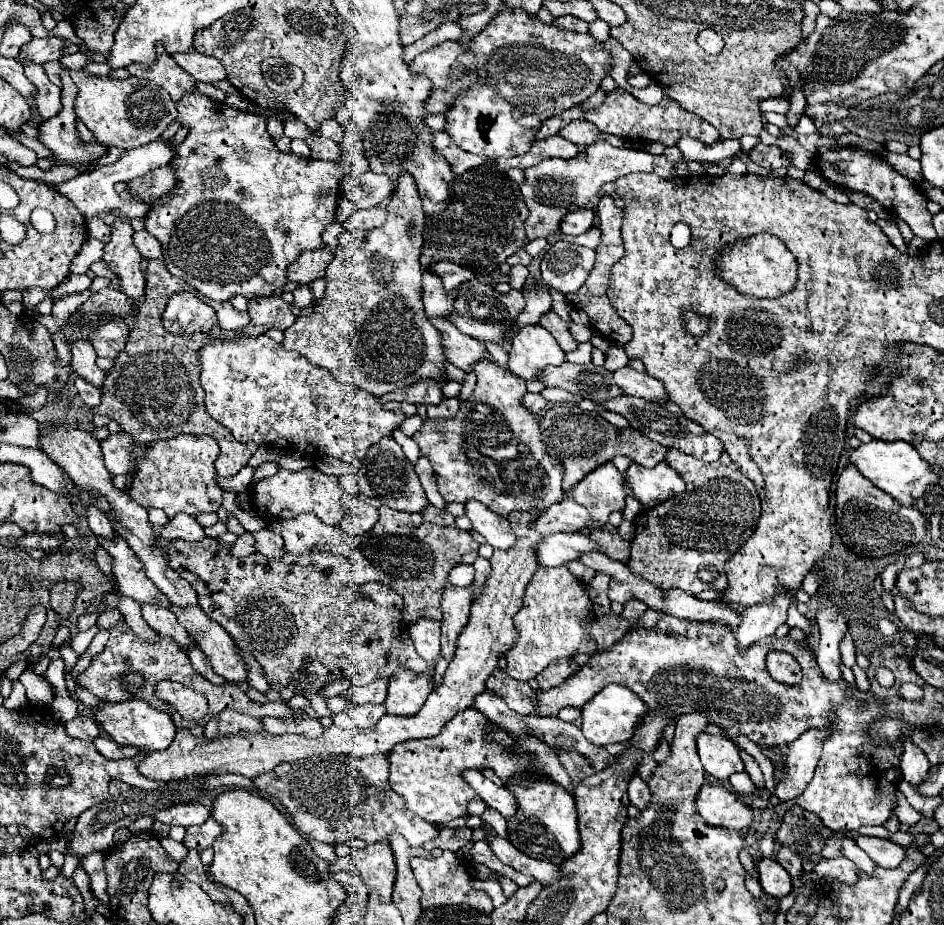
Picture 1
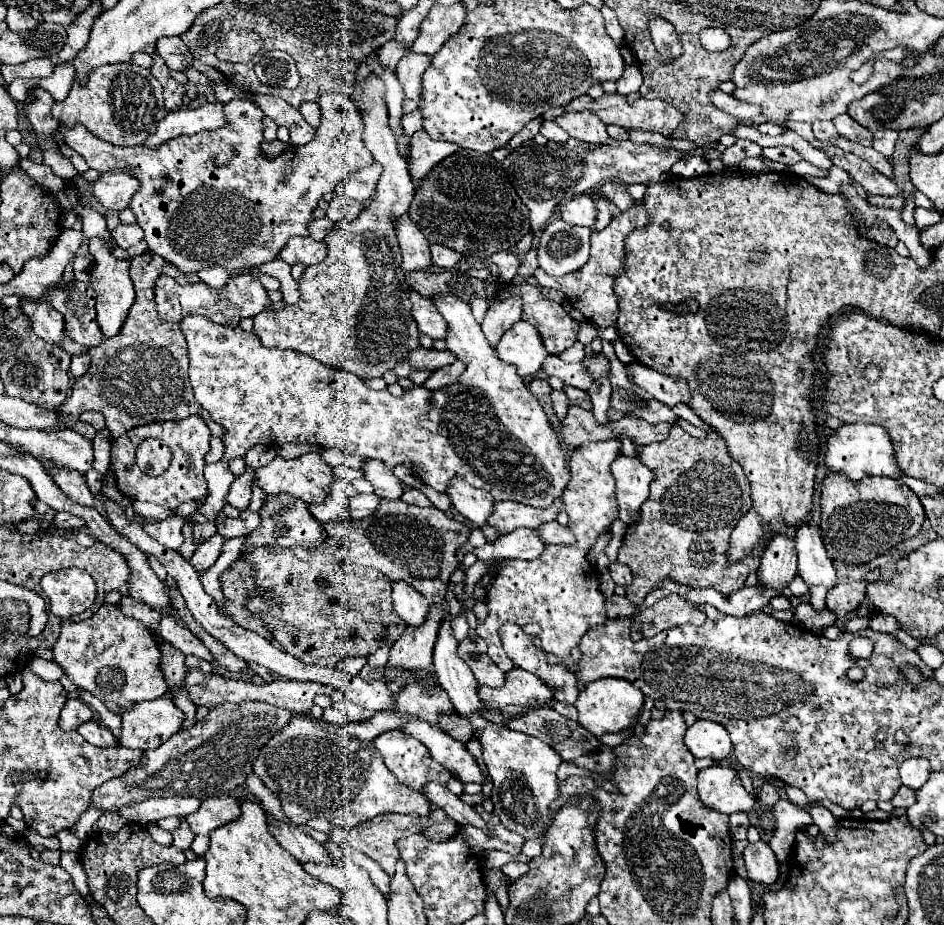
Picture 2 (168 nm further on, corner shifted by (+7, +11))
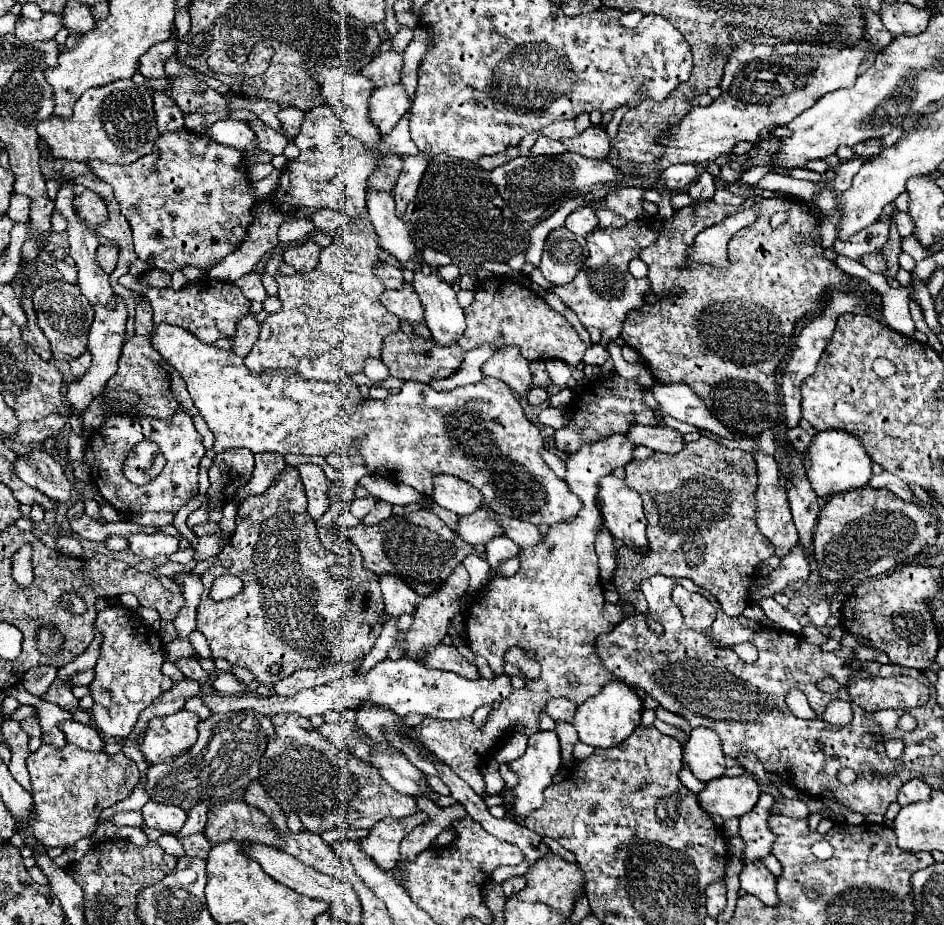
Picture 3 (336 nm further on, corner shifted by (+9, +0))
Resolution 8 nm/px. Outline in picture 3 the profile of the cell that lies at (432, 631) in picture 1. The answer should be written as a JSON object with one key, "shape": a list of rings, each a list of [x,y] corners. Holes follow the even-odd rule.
{"shape":[[[381,574],[379,576],[383,600],[385,600],[385,610],[389,612],[391,618],[403,616],[405,612],[415,610],[417,604],[417,594],[395,574]]]}

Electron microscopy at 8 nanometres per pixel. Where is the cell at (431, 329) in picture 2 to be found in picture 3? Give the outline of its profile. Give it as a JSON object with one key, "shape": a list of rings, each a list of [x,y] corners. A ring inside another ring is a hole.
{"shape":[[[403,284],[403,288],[399,290],[381,292],[379,300],[401,320],[409,320],[411,324],[423,322],[423,306],[419,304],[419,298],[415,296],[411,284]]]}

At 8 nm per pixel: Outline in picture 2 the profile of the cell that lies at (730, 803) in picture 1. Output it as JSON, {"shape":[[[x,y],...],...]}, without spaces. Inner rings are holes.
{"shape":[[[721,765],[699,771],[699,797],[705,807],[725,815],[751,811],[755,805],[755,797],[743,789],[739,775]]]}

